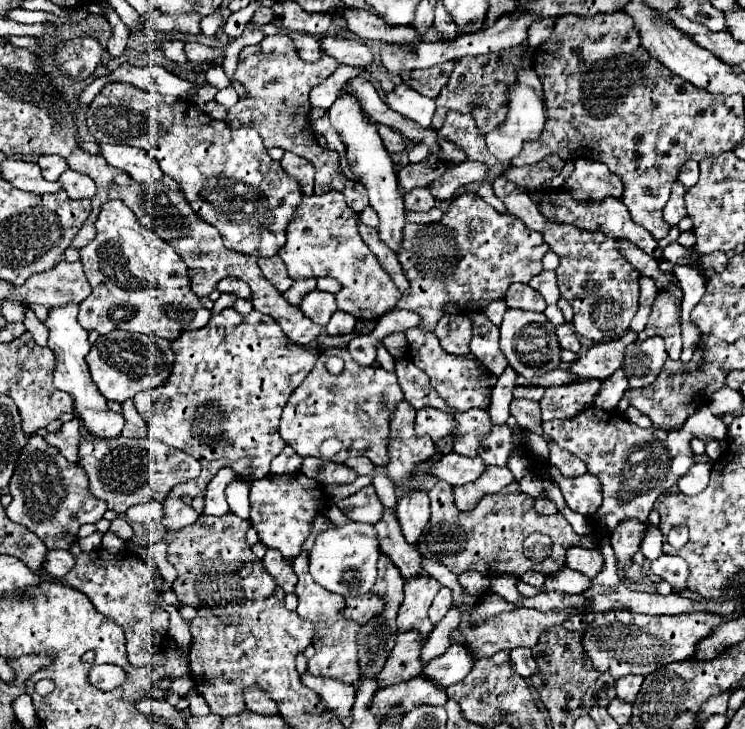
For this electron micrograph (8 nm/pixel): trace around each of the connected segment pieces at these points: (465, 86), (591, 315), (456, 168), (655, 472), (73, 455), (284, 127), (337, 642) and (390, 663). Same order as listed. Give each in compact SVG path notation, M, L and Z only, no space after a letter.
M511 47L503 53L489 53L489 55L477 55L477 57L463 57L455 61L455 69L449 77L447 87L439 93L435 99L437 111L435 111L435 123L433 129L439 129L443 125L443 119L447 111L465 111L471 113L477 119L477 127L481 133L491 131L491 127L497 127L503 115L507 113L507 87L517 81L517 69L519 67L531 67L531 53L527 57L525 47Z
M497 177L493 181L495 195L507 205L509 213L515 213L527 227L539 231L545 243L551 247L553 253L559 255L561 265L557 267L557 281L561 297L565 297L573 311L573 327L575 333L605 343L611 339L619 339L629 331L629 323L637 313L637 299L639 299L639 277L641 273L629 265L629 261L621 255L615 237L607 237L601 231L583 231L575 225L565 225L557 221L543 219L537 211L537 205L527 195L527 189L509 183L505 177Z
M465 161L461 165L453 165L437 181L433 181L429 185L431 195L435 197L435 201L447 201L447 199L455 197L455 193L461 187L467 187L475 181L483 183L487 179L489 171L491 169L487 169L487 165L475 163L475 161Z
M587 407L587 411L581 411L573 419L545 421L543 433L549 435L561 449L567 449L579 459L583 459L587 471L599 477L603 485L603 507L599 507L595 517L589 517L589 521L597 529L605 529L605 533L611 533L623 519L639 519L647 525L647 535L641 541L641 553L647 559L655 561L663 553L663 535L657 527L651 527L647 523L649 511L653 509L659 495L665 493L671 485L675 485L677 479L683 477L695 463L689 441L693 437L709 437L723 441L727 437L727 427L707 407L699 407L699 411L695 411L695 415L691 415L691 419L687 419L685 427L679 431L655 427L643 429L621 419L619 415L609 413L611 411L603 411L599 407Z
M69 421L63 425L63 429L59 433L47 433L45 441L49 445L53 445L55 449L59 449L59 453L69 461L69 463L77 463L79 461L79 423Z
M269 37L259 45L243 47L239 53L239 65L235 71L235 79L245 87L245 97L241 97L223 117L229 129L253 127L259 131L267 149L279 147L283 151L291 151L295 155L305 157L315 167L315 193L327 191L341 191L347 197L347 205L353 211L363 211L369 205L367 191L363 185L349 181L347 177L339 175L339 155L333 149L321 149L315 141L315 131L311 121L307 119L311 105L309 105L309 91L325 81L337 69L335 59L331 59L325 51L321 51L321 59L317 63L305 63L293 47L289 37L277 37L269 43Z
M301 551L293 559L293 571L299 577L295 585L295 595L299 597L299 607L297 615L303 619L309 619L315 625L315 635L313 635L313 647L315 647L315 657L309 659L307 671L311 675L323 675L323 677L333 677L343 683L353 683L359 679L359 667L357 667L357 643L355 635L359 631L359 625L355 621L345 619L339 609L343 609L343 597L319 587L311 573L309 573L309 553Z
M417 629L401 631L397 635L397 643L387 659L387 667L379 673L379 687L391 687L397 683L405 683L417 675L421 675L419 655L427 637L423 637Z

